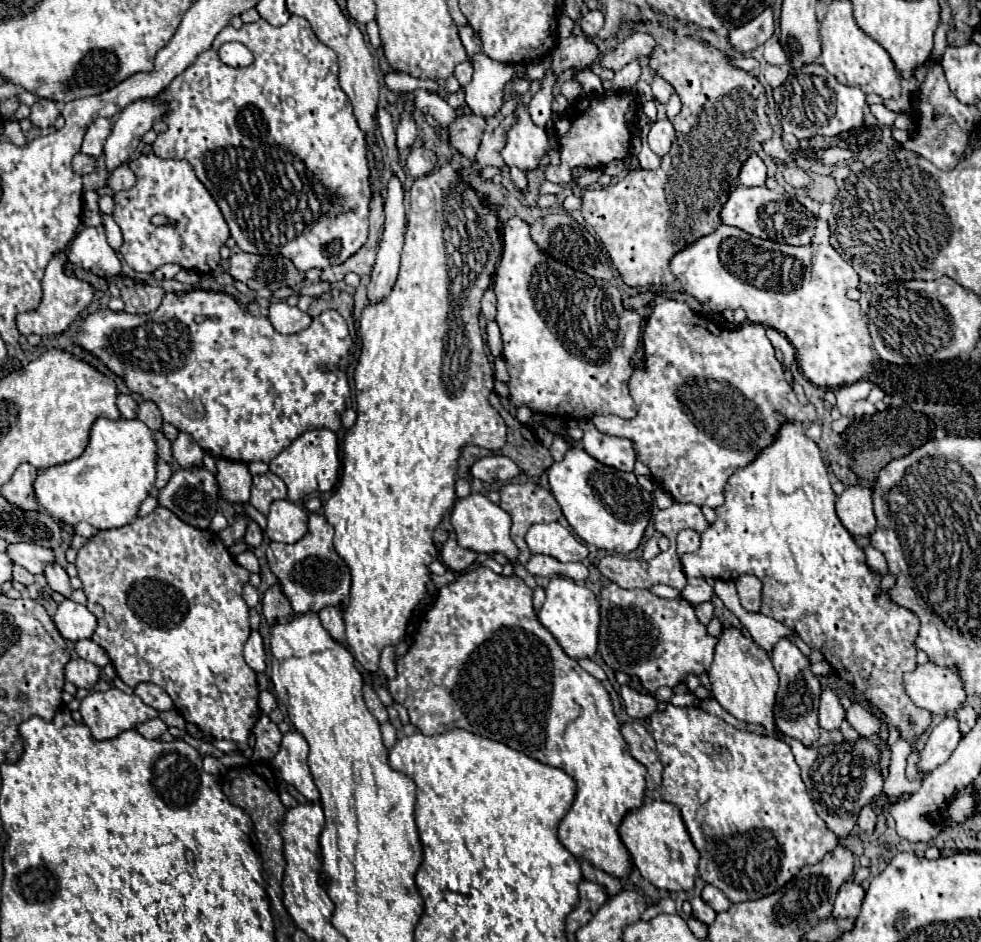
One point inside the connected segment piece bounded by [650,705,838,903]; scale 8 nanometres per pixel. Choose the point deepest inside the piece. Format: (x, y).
(746, 808)

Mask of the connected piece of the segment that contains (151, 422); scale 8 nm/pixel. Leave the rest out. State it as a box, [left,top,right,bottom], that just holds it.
[138,401,162,433]

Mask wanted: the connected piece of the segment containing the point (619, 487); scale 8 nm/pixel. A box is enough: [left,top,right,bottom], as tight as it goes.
[548,449,652,555]

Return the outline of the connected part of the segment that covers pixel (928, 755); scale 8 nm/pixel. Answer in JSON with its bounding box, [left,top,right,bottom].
[916,717,962,777]

